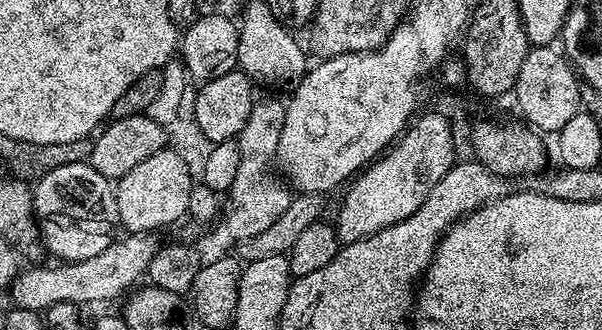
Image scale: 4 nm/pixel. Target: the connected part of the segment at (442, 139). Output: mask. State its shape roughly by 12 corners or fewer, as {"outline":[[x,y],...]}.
{"outline":[[445,113],[415,117],[349,183],[339,243],[408,220],[455,161]]}

